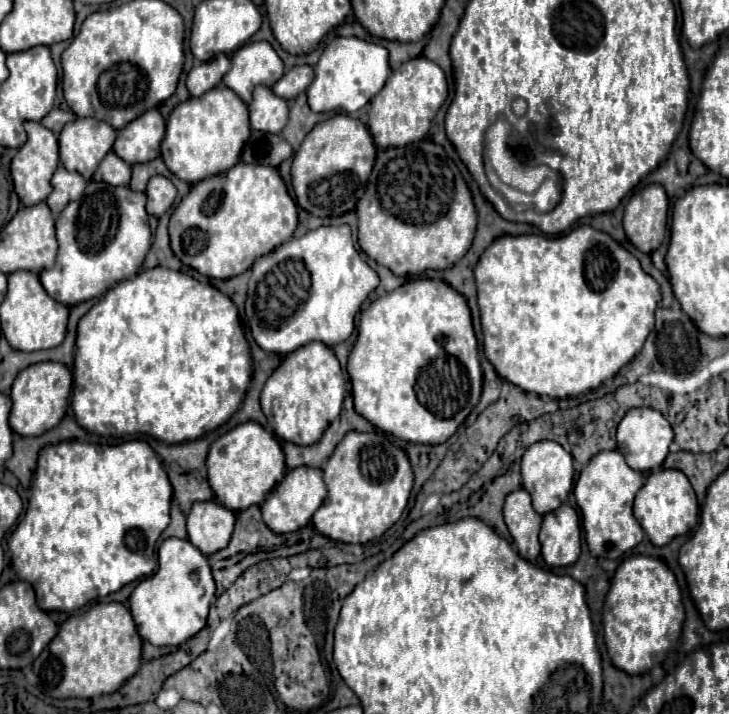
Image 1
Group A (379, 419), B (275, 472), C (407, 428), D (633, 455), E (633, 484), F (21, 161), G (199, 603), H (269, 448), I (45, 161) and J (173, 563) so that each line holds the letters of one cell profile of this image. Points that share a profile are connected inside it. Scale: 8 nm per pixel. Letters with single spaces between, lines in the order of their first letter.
A C
B H
D
E
F I
G J

